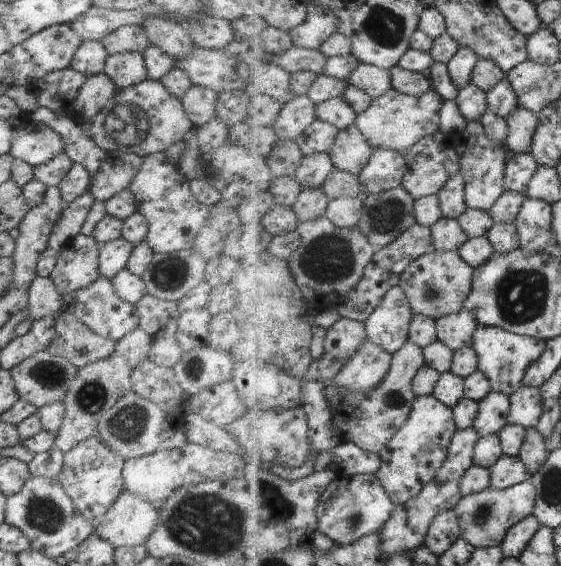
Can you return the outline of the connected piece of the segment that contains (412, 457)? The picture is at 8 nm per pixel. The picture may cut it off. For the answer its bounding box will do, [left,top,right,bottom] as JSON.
[377,395,459,505]

